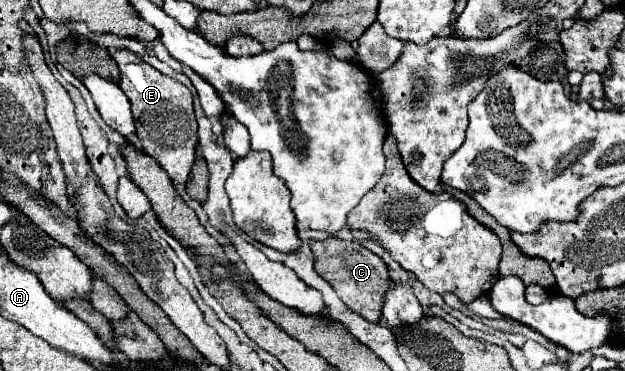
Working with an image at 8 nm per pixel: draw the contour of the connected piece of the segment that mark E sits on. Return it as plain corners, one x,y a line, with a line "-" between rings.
115,50
111,58
117,62
121,70
119,86
131,102
137,138
141,140
143,152
159,162
159,166
169,174
173,184
185,184
193,168
195,148
199,142
191,92
181,82
163,76
129,50

